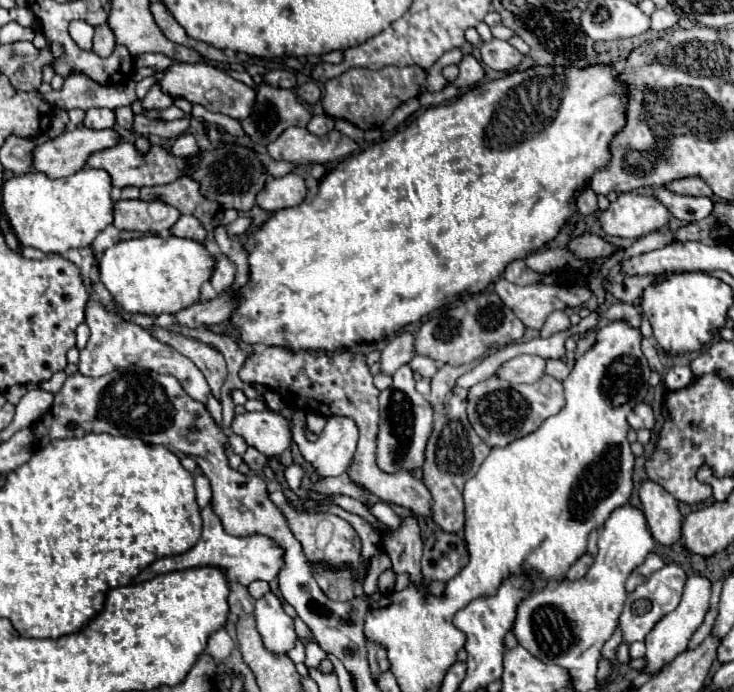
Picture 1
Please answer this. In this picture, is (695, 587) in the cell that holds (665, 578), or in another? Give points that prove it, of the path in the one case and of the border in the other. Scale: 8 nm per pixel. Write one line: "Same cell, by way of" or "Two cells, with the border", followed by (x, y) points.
Two cells, with the border (645, 642), (645, 638), (652, 631), (654, 625), (664, 615), (674, 611), (680, 604), (688, 573)

